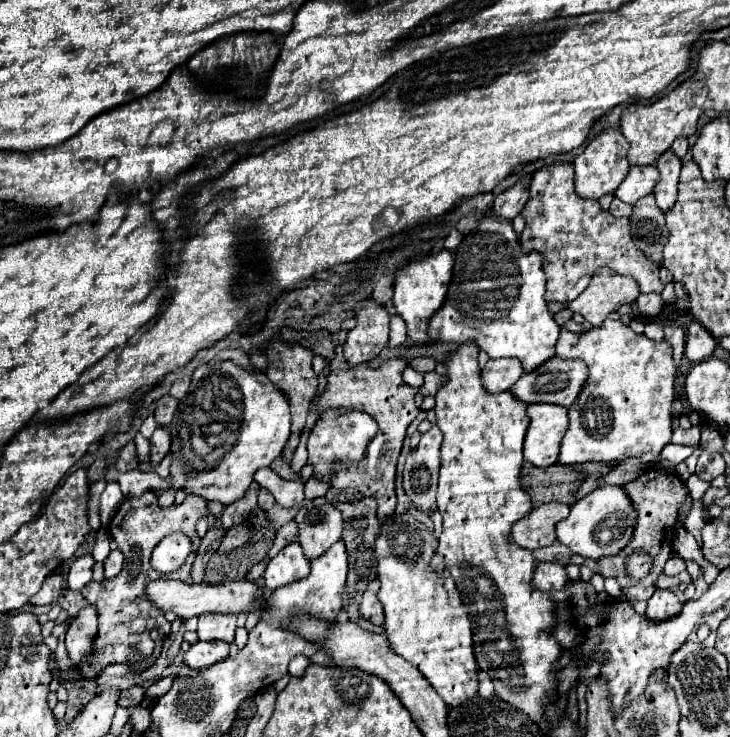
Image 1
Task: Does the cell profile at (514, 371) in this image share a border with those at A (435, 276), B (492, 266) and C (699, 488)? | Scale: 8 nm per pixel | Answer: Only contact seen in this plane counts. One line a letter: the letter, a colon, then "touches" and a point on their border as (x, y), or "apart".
A: apart
B: touches (512, 358)
C: apart

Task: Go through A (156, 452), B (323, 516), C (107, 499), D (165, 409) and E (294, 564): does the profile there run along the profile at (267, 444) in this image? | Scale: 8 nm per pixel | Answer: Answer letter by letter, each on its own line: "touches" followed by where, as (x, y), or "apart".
A: touches (169, 438)
B: apart
C: touches (120, 488)
D: touches (174, 414)
E: apart

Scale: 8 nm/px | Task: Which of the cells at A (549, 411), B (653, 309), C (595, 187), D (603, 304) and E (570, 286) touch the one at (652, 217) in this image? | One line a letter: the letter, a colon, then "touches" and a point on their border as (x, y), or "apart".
A: apart
B: apart
C: apart
D: apart
E: touches (636, 247)

